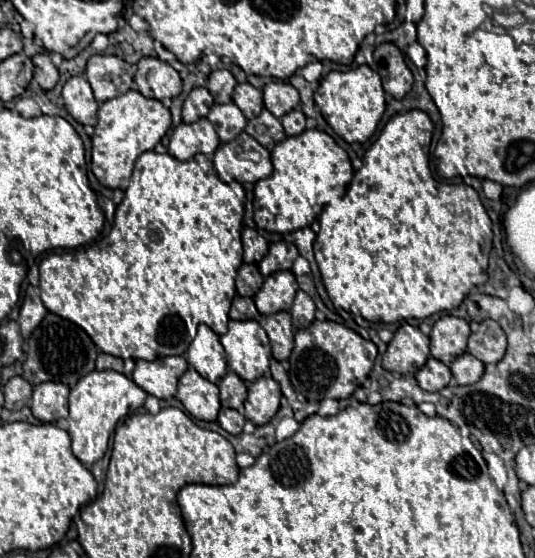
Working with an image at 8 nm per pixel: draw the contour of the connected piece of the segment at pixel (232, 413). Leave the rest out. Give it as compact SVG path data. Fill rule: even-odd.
M222 407L220 413L218 413L218 423L224 431L232 433L232 435L238 435L242 433L242 425L246 423L244 415L238 413L236 409L228 409L228 407Z

